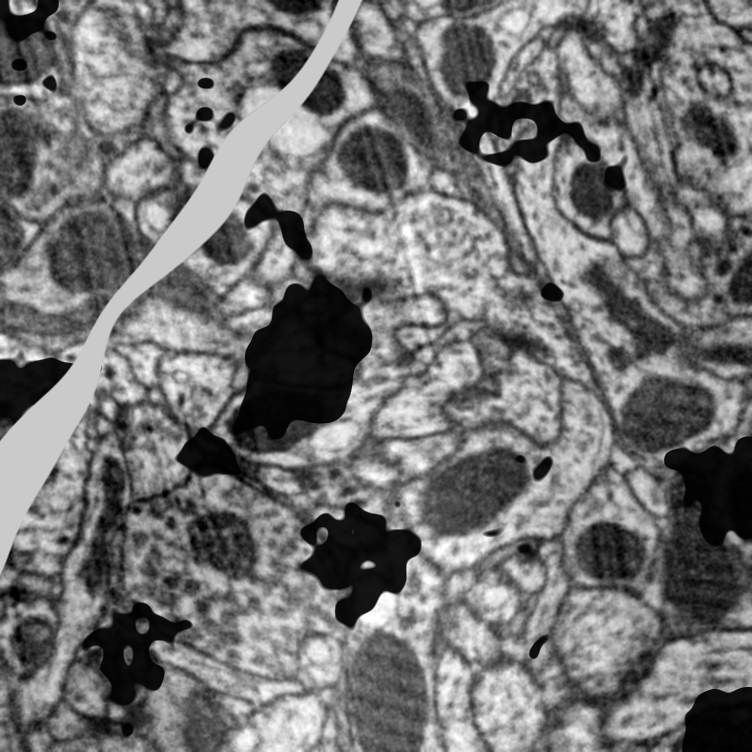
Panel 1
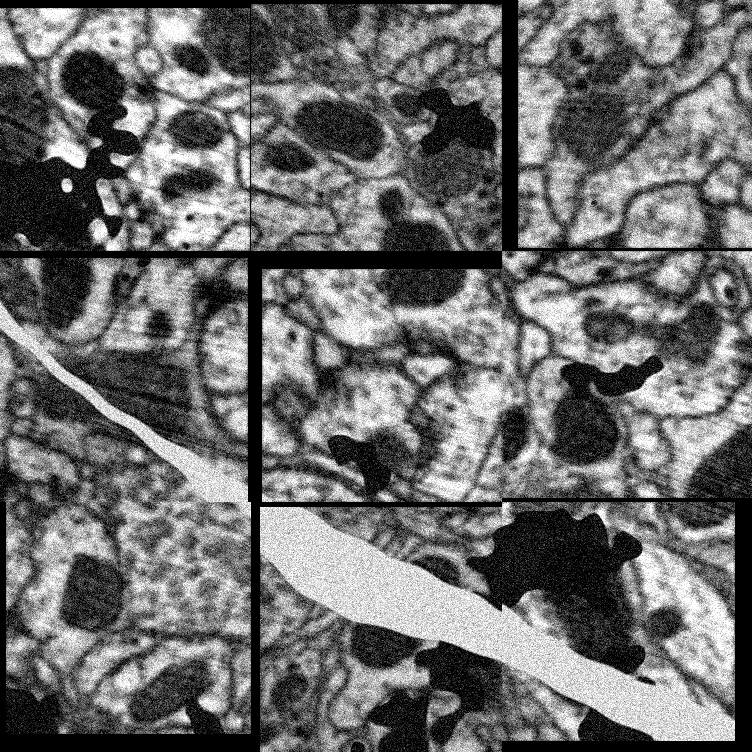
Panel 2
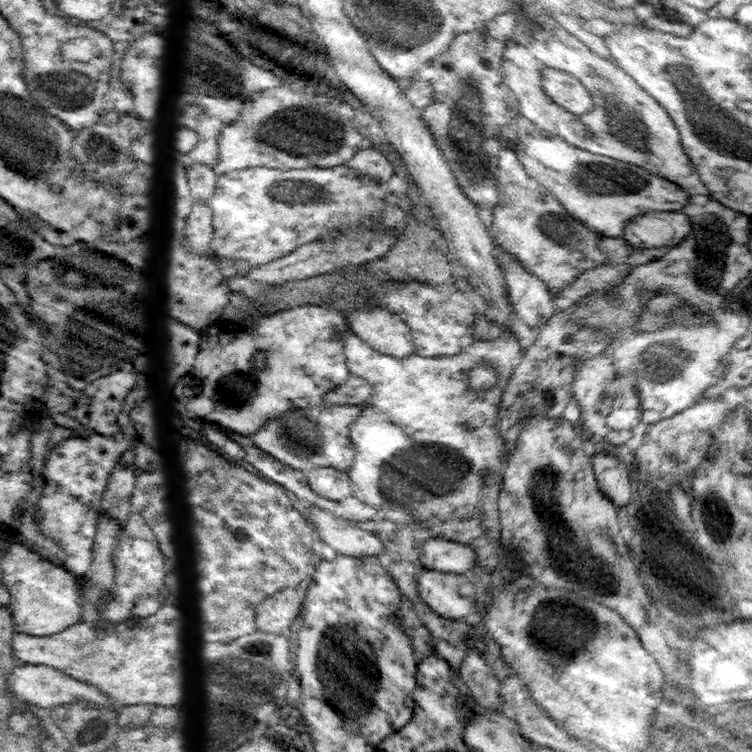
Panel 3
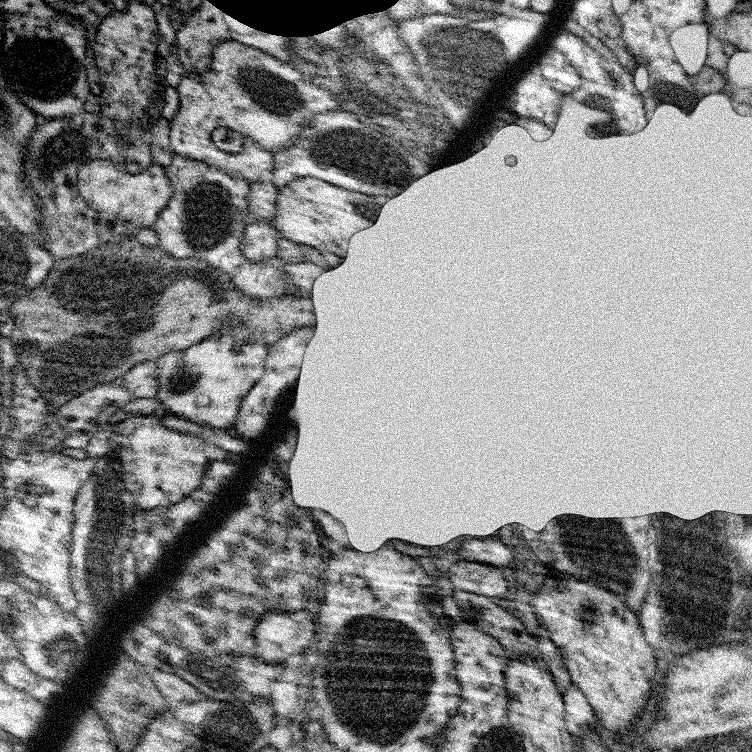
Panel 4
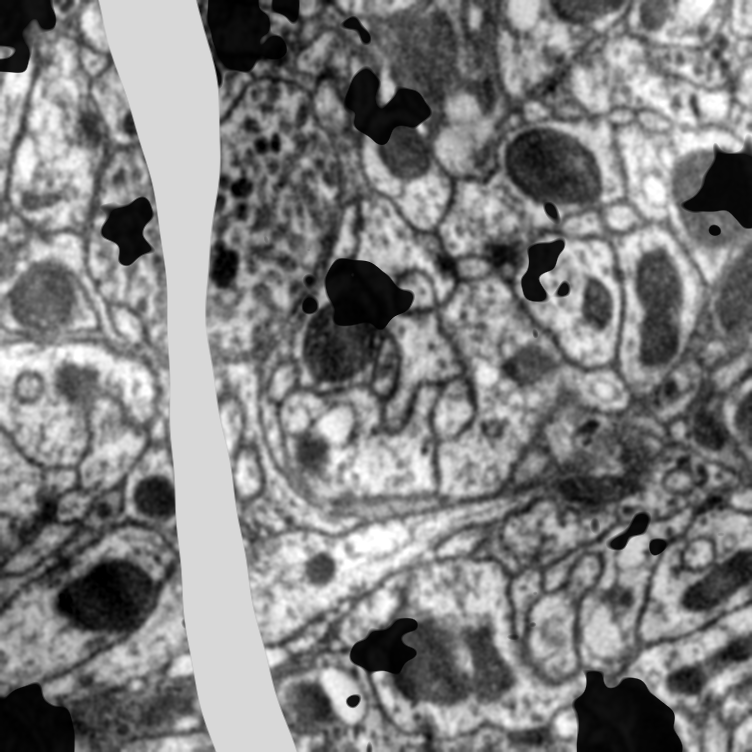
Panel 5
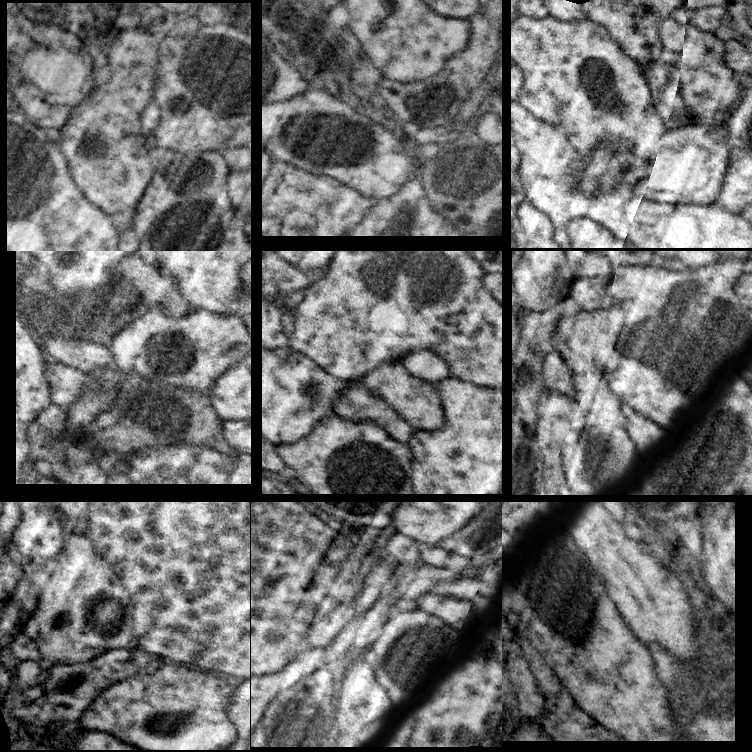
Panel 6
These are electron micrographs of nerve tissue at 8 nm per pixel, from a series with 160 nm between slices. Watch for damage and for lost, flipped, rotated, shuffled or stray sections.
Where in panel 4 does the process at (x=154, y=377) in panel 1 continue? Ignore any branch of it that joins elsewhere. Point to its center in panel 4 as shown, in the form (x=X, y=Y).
(x=141, y=379)

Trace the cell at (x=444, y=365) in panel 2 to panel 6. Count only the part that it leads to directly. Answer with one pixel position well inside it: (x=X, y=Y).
(x=417, y=401)

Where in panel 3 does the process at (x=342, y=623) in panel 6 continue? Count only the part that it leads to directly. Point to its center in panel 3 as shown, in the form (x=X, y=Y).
(x=274, y=615)

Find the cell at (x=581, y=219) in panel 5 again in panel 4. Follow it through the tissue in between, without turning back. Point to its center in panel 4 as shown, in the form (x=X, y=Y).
(x=259, y=245)

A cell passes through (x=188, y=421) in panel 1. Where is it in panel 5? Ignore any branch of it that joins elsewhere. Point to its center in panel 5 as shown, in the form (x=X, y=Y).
(x=398, y=164)

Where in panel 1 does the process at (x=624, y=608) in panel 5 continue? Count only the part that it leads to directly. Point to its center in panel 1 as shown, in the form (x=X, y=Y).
(x=581, y=186)

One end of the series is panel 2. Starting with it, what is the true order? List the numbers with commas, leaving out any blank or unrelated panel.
2, 6, 5, 3, 4, 1

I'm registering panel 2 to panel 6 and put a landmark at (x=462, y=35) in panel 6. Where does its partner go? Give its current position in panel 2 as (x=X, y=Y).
(x=455, y=35)

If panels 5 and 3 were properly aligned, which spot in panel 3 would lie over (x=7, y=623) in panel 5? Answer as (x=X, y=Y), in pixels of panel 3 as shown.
(x=593, y=738)

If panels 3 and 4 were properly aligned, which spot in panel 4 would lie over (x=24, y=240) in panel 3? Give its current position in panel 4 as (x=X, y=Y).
(x=4, y=255)

